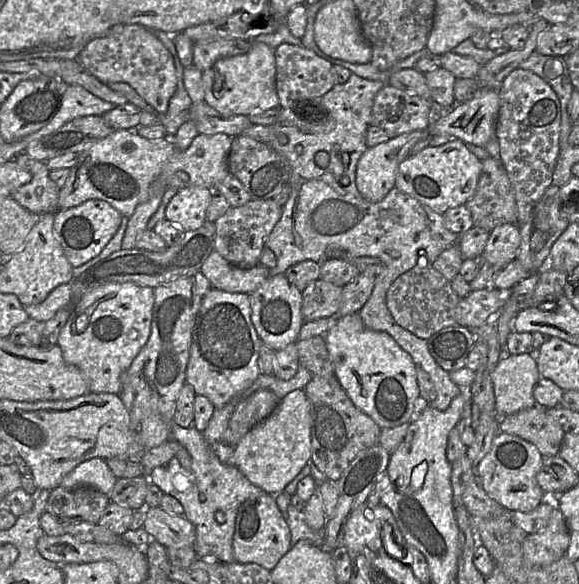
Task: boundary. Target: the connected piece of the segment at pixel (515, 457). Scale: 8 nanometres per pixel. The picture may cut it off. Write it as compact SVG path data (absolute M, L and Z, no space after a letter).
M500 431L489 452L476 467L485 491L503 507L513 512L530 512L543 501L545 492L537 482L544 456L537 447L519 436Z

